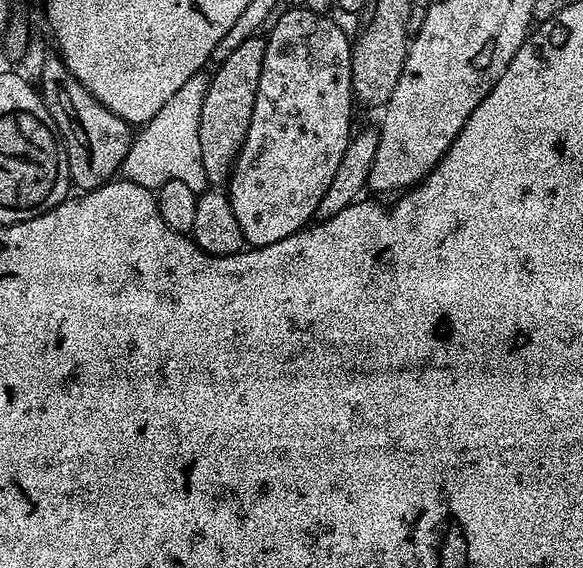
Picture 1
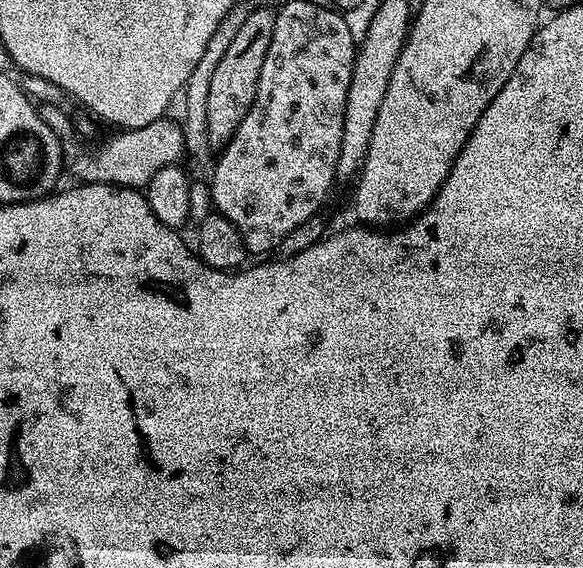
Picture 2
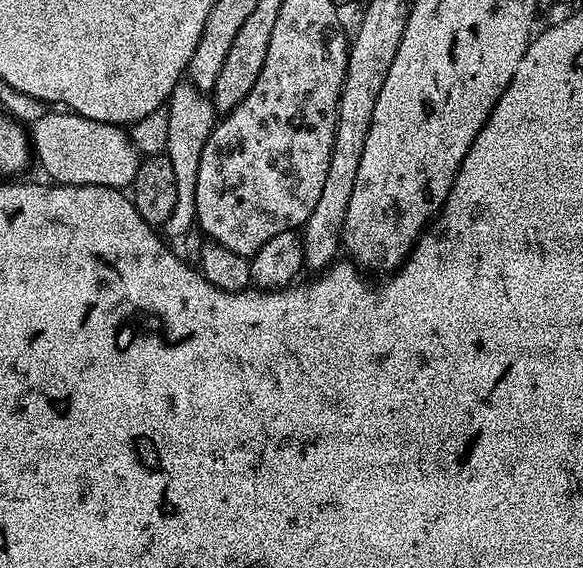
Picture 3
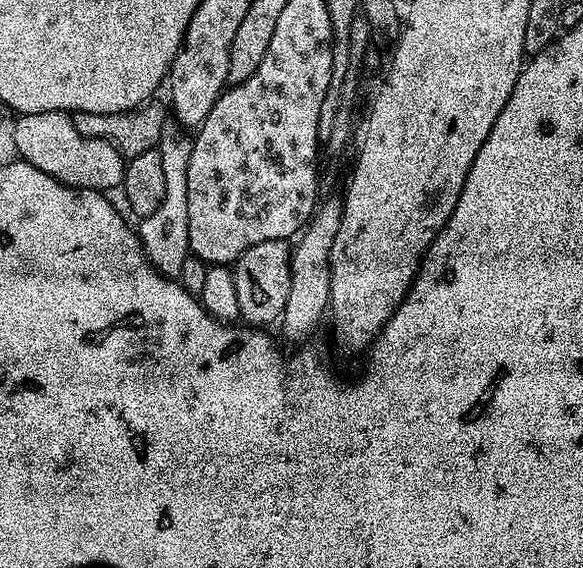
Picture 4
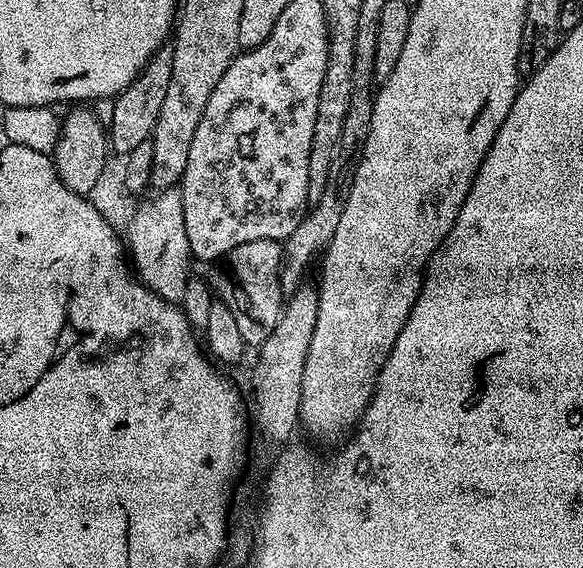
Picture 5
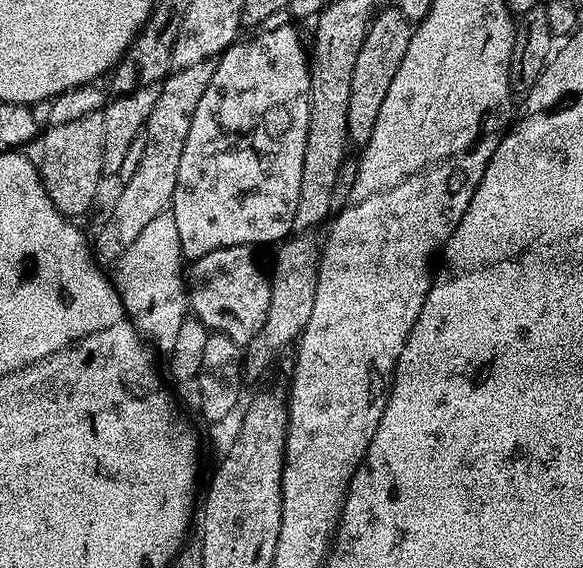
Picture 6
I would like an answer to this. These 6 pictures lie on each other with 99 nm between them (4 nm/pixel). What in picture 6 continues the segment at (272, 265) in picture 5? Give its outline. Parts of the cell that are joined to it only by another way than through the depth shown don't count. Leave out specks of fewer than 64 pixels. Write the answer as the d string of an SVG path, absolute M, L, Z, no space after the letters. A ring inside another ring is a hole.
M243 244L242 246L230 246L222 250L214 250L210 254L206 254L202 258L191 261L190 264L190 312L191 315L196 316L202 323L211 330L213 333L220 333L228 335L234 340L236 344L246 346L258 334L258 330L262 330L262 322L266 322L266 310L270 310L270 276L267 271L264 272L260 269L260 264L256 261L256 256L249 245Z

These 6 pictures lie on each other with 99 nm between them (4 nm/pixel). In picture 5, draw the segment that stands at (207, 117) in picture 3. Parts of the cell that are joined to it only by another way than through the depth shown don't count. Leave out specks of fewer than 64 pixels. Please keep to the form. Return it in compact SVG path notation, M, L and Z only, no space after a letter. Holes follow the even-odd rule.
M179 187L166 188L155 193L149 204L137 207L133 220L129 222L126 231L126 248L130 253L130 264L140 283L164 300L180 302L186 292L186 284L190 277L188 267L194 264L190 246L186 242L186 214L182 210L182 194Z

